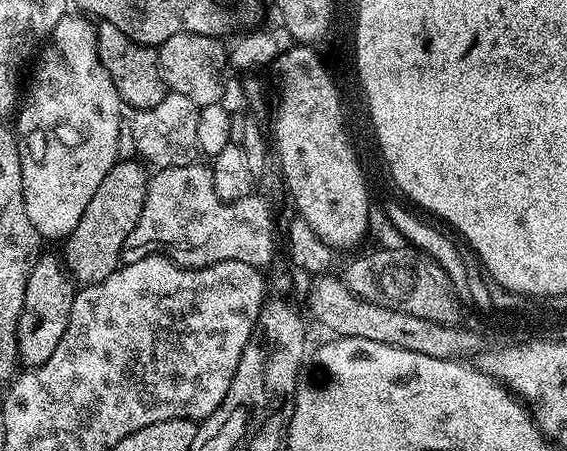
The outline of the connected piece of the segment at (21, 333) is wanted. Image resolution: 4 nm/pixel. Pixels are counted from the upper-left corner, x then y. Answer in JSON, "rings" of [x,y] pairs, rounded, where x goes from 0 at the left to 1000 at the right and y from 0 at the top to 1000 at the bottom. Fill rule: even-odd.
{"rings":[[[85,559],[72,561],[71,574],[60,585],[60,603],[53,603],[53,621],[46,621],[41,683],[28,738],[30,792],[44,814],[72,812],[95,785],[102,754],[109,754],[113,721],[120,716],[136,641],[136,627],[111,579],[101,565],[97,572]]]}

